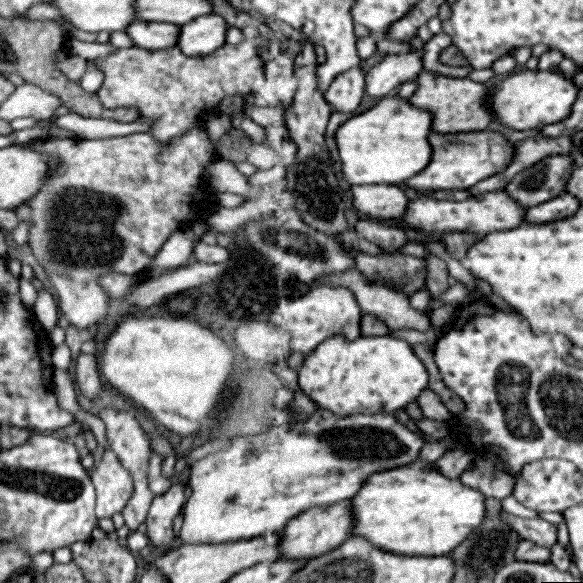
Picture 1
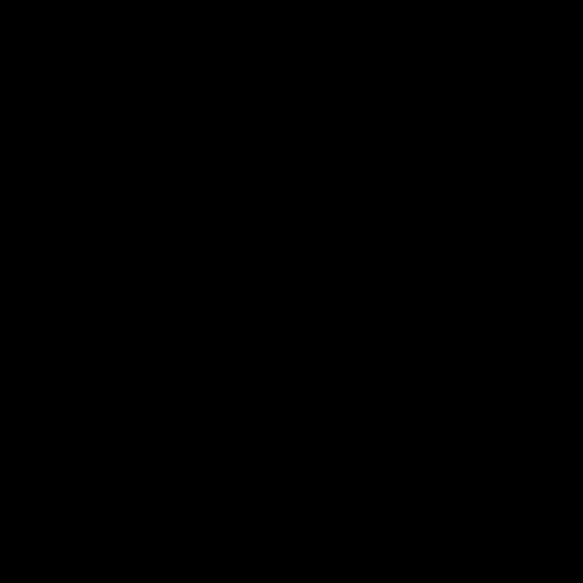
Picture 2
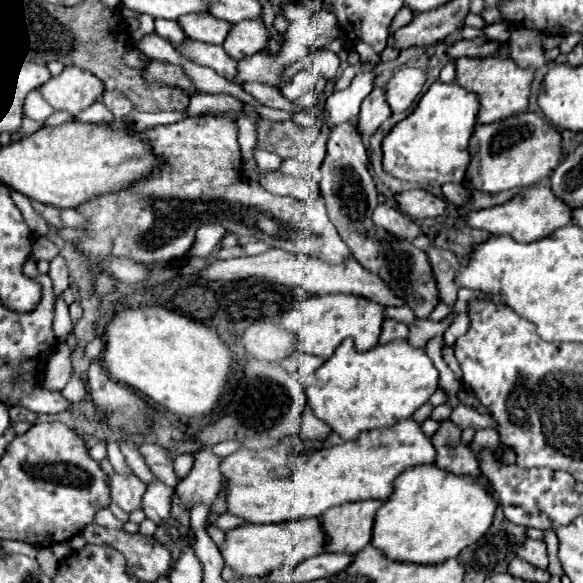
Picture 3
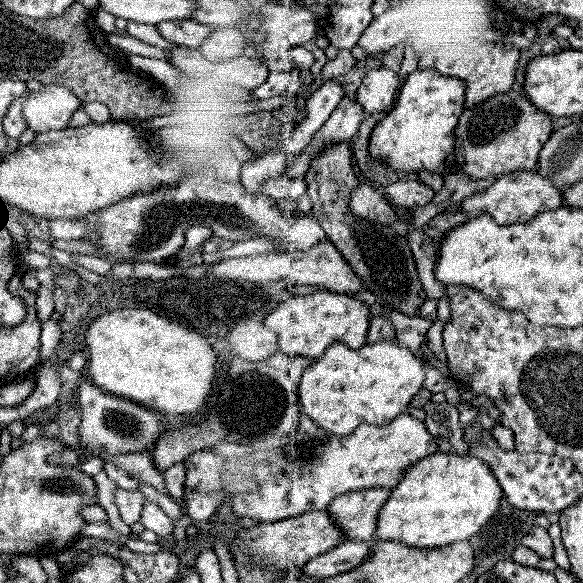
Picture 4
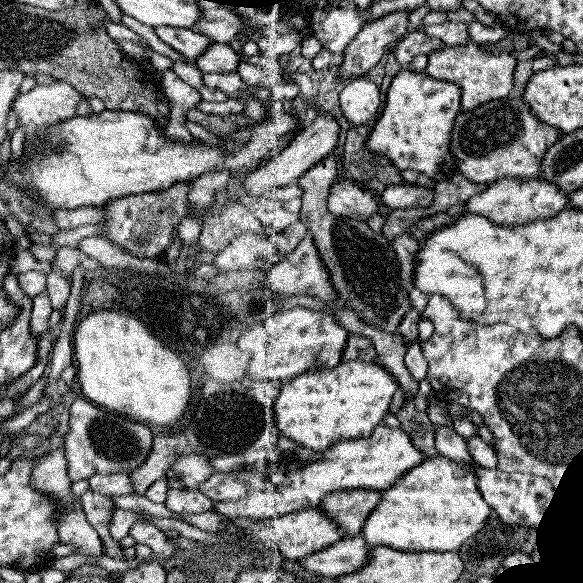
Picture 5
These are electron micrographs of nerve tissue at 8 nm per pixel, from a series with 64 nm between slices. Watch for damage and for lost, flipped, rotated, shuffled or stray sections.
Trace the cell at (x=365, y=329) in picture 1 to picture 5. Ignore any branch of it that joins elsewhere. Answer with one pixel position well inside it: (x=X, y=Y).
(x=357, y=348)

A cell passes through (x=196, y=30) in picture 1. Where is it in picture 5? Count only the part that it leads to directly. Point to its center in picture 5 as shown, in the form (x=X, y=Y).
(x=221, y=58)

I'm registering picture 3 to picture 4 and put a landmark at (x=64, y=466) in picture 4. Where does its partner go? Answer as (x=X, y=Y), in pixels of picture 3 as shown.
(x=68, y=456)

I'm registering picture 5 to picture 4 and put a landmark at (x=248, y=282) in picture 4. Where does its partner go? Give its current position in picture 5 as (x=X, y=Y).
(x=227, y=298)

